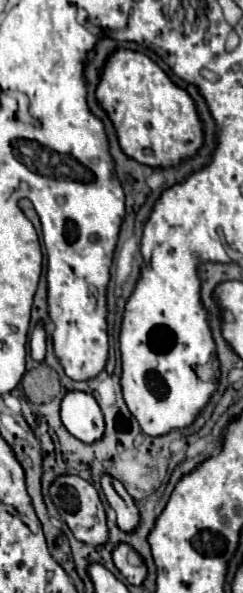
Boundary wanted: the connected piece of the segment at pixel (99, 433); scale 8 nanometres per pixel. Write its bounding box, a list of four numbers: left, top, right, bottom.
[62,391,104,443]

